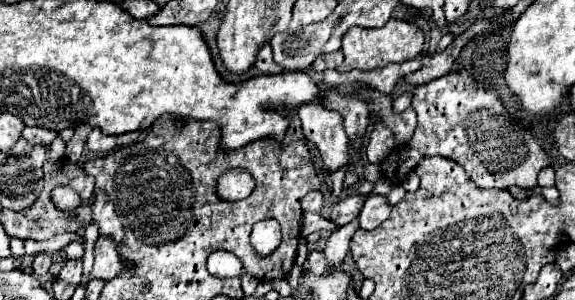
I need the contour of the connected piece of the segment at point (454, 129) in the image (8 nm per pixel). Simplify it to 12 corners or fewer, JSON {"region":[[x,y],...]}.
{"region":[[467,70],[413,88],[417,128],[379,164],[425,156],[479,188],[535,188],[553,164]]}

